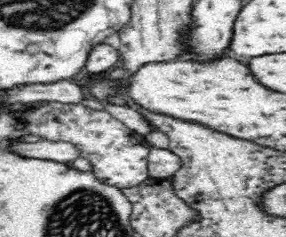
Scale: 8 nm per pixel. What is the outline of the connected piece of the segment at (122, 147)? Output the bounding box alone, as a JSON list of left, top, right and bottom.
[21,101,150,189]

